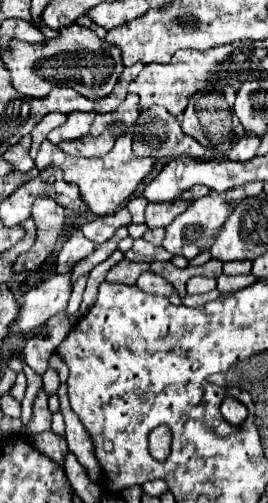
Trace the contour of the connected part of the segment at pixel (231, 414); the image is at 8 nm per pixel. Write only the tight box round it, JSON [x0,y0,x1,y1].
[220,398,248,424]

